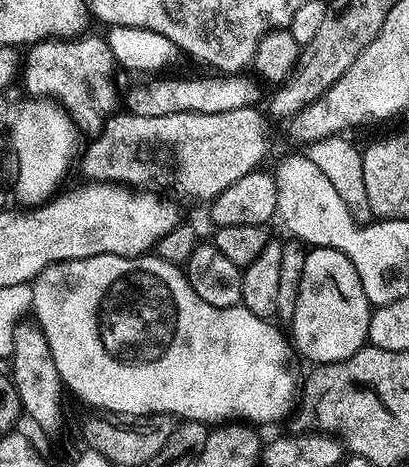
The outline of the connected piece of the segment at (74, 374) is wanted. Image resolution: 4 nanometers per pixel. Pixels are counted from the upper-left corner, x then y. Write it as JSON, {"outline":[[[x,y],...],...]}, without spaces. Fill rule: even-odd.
{"outline":[[[105,254],[67,262],[54,262],[40,271],[32,285],[34,287],[32,314],[48,340],[48,348],[52,352],[52,360],[56,360],[56,372],[63,387],[69,393],[71,390],[84,405],[95,406],[98,409],[95,411],[105,412],[110,416],[173,414],[178,420],[198,421],[205,424],[225,424],[248,416],[249,421],[259,424],[258,422],[276,421],[278,414],[289,415],[295,405],[296,382],[294,386],[294,378],[286,367],[286,357],[292,354],[292,350],[287,341],[285,344],[277,328],[273,326],[275,323],[248,312],[248,308],[241,304],[221,310],[212,304],[207,304],[205,300],[200,300],[200,296],[196,296],[196,292],[190,287],[190,281],[186,279],[181,265],[165,262],[157,256],[121,258],[115,254]]]}

